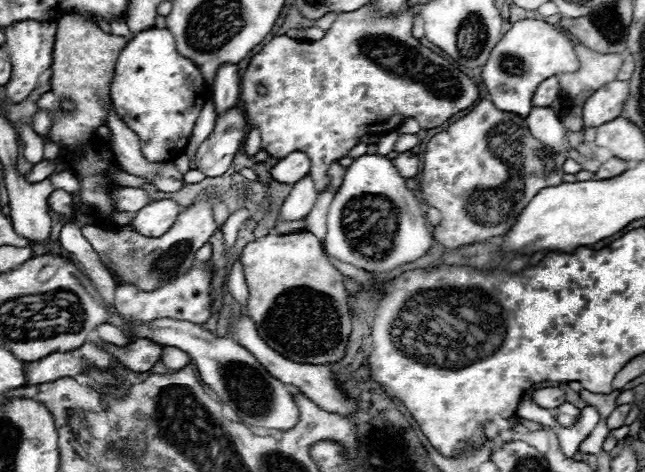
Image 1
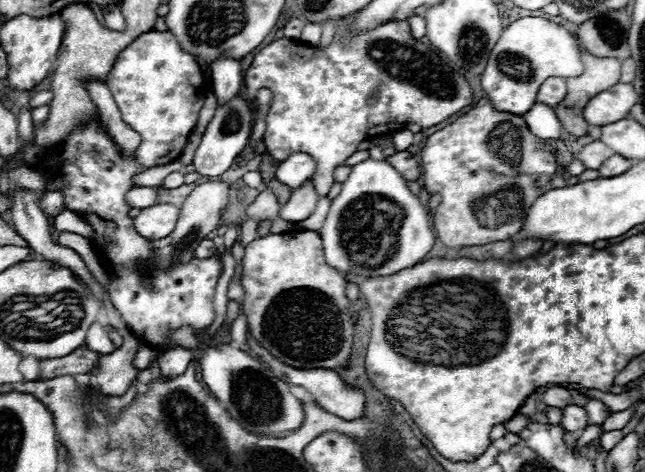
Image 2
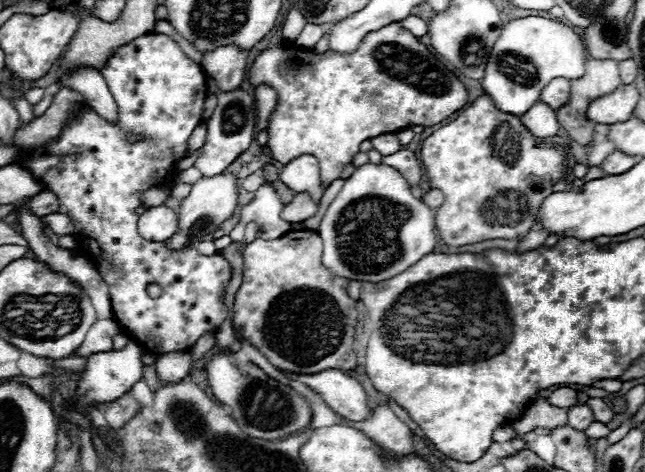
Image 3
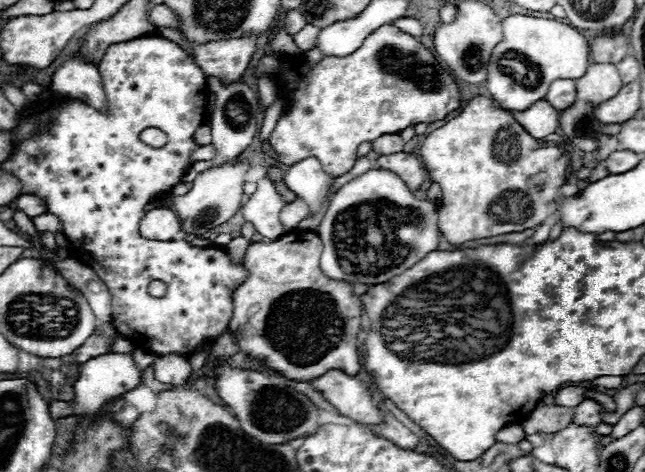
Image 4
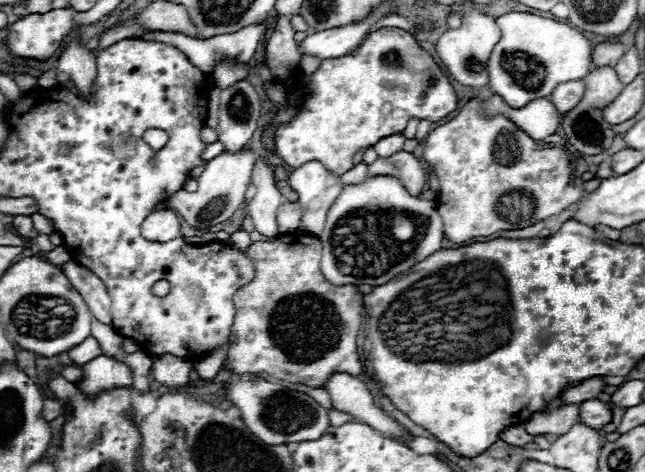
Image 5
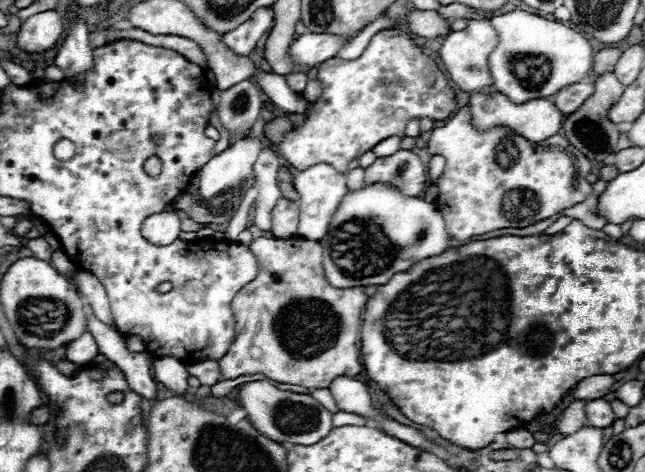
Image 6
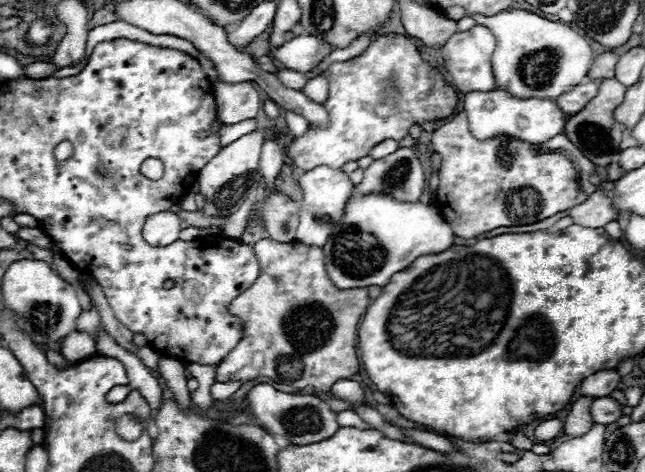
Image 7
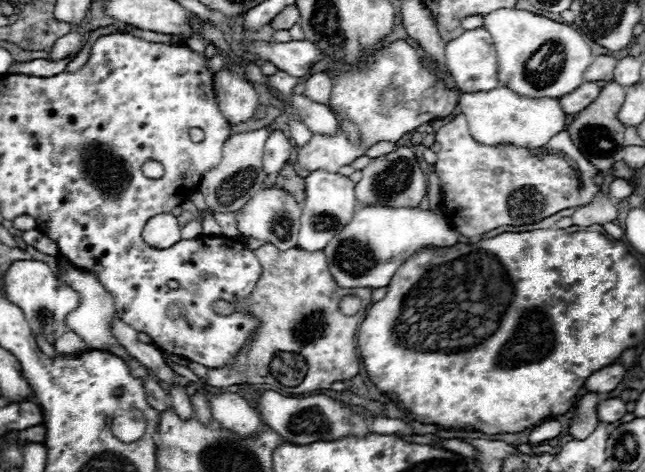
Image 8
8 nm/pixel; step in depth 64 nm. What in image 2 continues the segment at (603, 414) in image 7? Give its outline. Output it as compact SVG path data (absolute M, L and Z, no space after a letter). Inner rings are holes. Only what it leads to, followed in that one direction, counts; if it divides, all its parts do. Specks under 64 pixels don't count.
M566 406L564 410L564 418L562 418L562 428L568 432L578 432L584 430L588 426L588 414L584 410L584 406Z

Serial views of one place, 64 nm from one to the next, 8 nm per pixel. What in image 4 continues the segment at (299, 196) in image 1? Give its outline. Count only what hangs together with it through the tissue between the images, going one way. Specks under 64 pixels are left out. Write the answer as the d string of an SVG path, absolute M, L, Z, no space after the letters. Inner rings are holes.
M298 198L296 202L290 202L284 206L284 210L280 210L280 222L288 232L292 232L304 218L308 218L308 214L310 214L308 206L304 206L304 202L300 202Z

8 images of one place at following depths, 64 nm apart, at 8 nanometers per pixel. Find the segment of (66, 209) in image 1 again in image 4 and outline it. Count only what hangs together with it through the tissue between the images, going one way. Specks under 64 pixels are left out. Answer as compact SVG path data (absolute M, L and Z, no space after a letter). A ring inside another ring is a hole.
M22 194L22 196L18 196L18 198L12 200L6 208L20 210L20 212L28 214L30 218L34 218L36 214L44 214L44 212L46 212L44 200L42 200L42 198L36 198L36 196L30 196L30 194Z

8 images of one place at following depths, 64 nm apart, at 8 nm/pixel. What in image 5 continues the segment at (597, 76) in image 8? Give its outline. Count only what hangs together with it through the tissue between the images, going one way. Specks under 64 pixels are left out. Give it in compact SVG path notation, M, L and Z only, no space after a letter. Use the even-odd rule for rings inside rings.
M612 40L612 42L602 42L602 44L598 44L596 48L594 48L594 52L592 52L592 62L594 62L594 66L616 66L616 62L624 56L624 52L626 52L628 48L622 44L622 42L618 42L618 40Z

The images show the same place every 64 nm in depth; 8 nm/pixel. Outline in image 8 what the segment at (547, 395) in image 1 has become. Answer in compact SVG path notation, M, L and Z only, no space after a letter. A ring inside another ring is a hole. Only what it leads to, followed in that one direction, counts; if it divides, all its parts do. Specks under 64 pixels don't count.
M616 360L614 364L592 374L592 378L588 378L586 382L586 390L588 392L612 392L620 384L624 374L626 374L626 368L622 366L620 360Z

